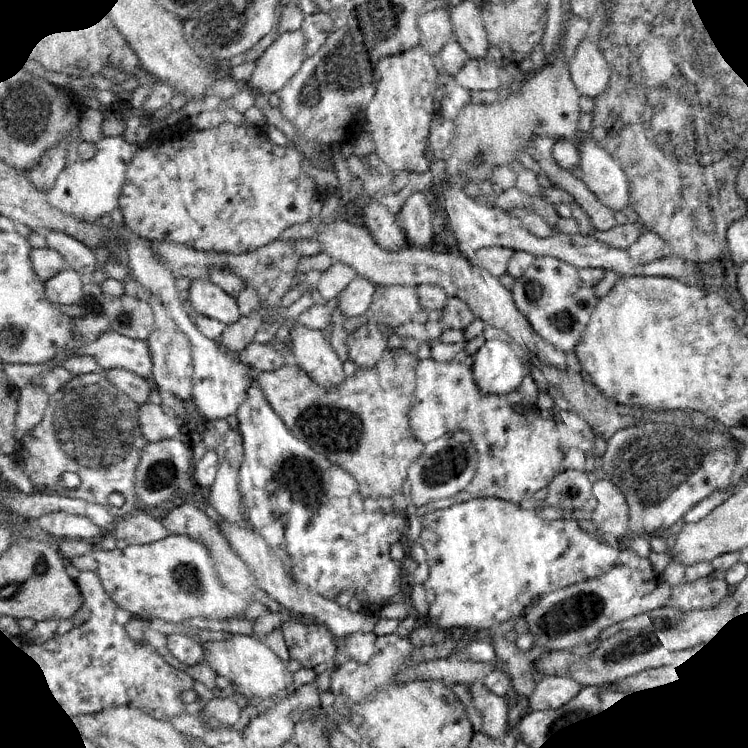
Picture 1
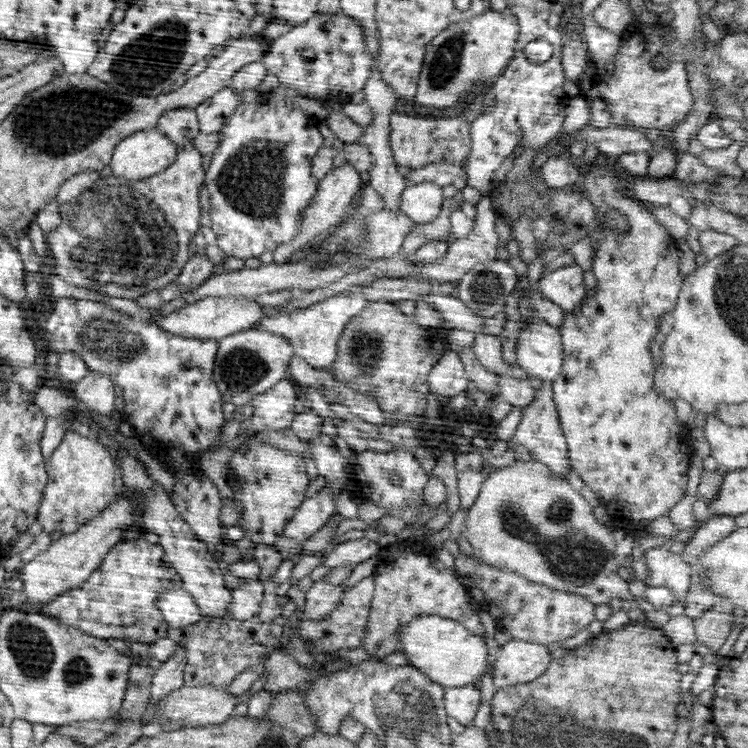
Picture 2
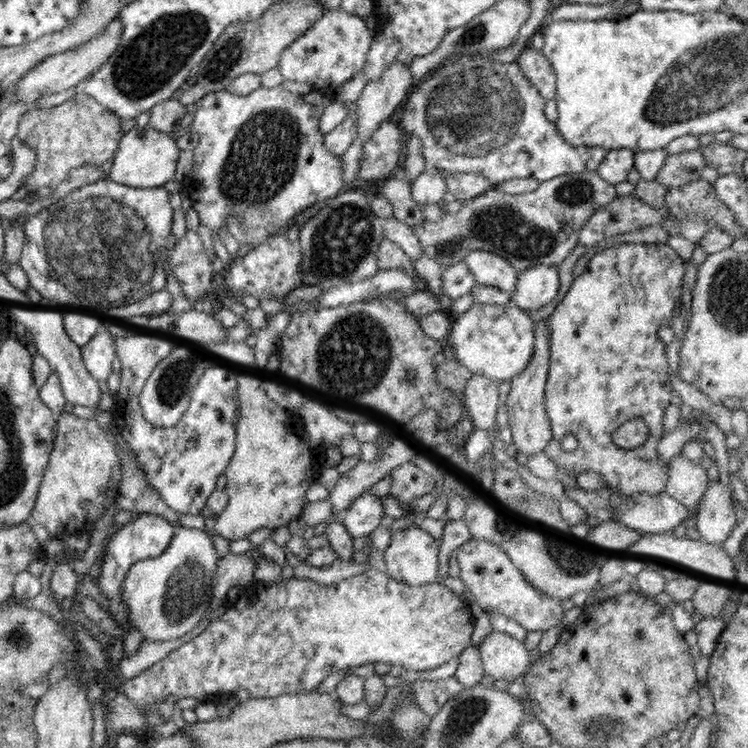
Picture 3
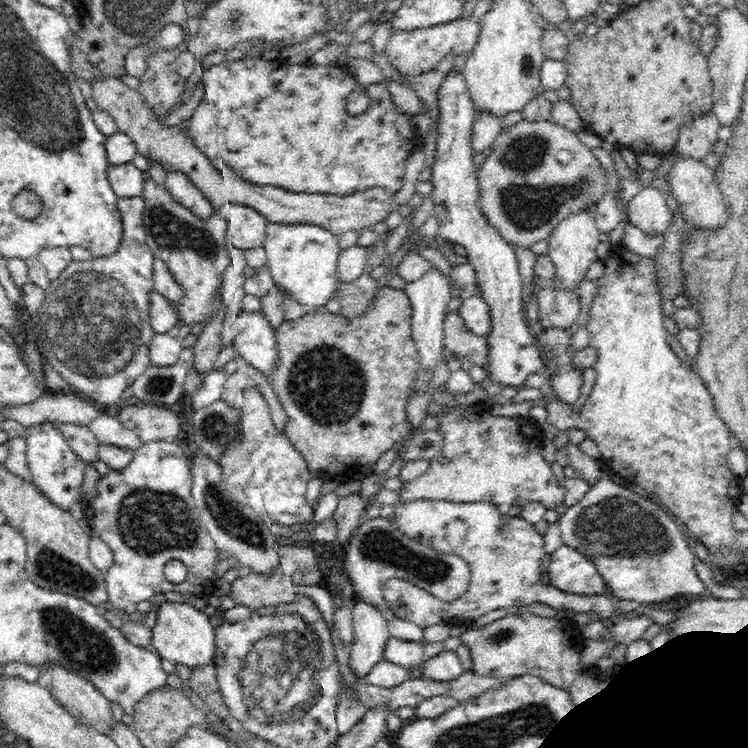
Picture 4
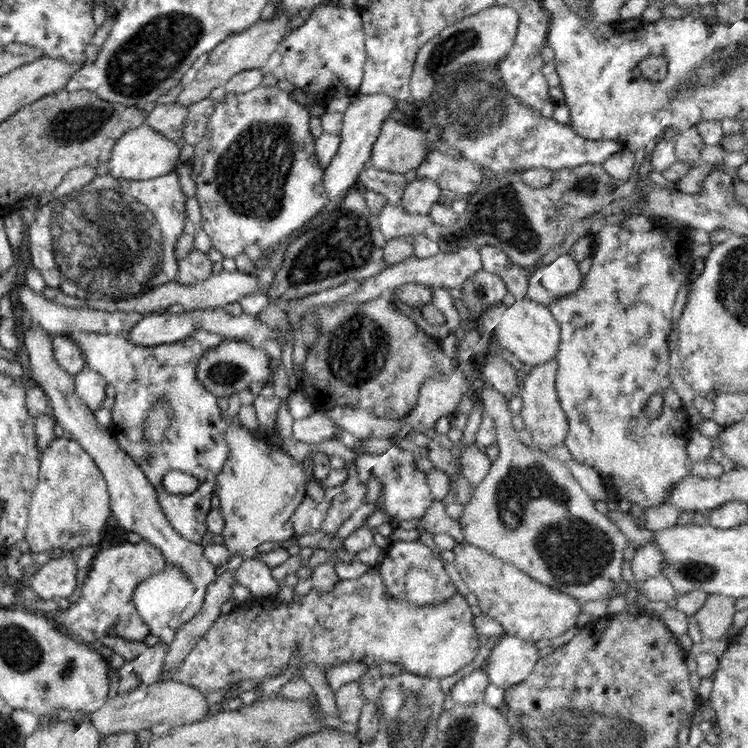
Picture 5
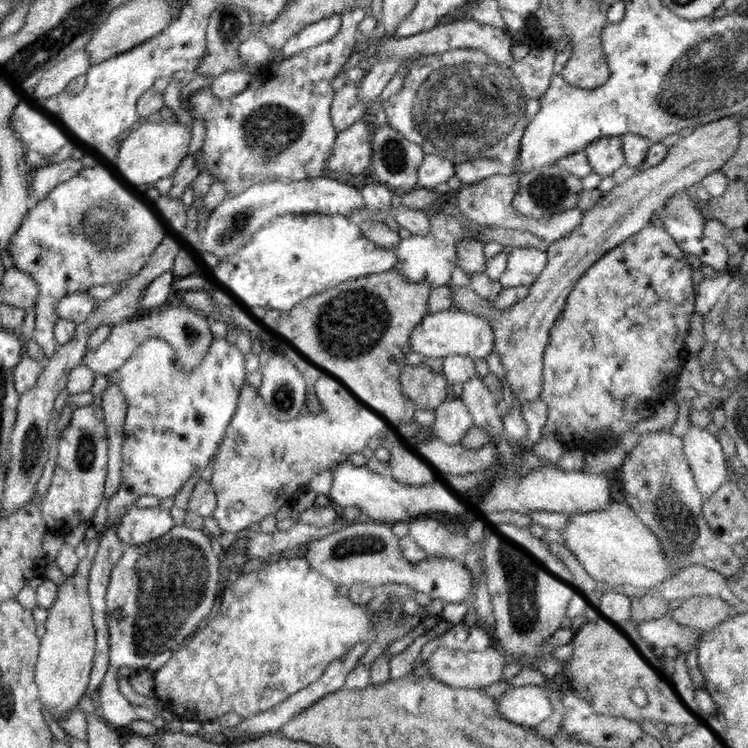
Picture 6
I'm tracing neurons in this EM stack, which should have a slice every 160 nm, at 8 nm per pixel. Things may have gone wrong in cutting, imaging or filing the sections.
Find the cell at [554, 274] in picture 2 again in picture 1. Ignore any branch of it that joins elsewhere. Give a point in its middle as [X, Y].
[208, 298]

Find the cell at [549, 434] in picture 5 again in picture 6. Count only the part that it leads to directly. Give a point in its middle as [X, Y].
[521, 335]

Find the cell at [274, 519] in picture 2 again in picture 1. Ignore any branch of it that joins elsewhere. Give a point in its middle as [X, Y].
[520, 451]

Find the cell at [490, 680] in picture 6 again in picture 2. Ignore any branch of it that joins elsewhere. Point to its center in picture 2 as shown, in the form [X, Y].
[520, 662]

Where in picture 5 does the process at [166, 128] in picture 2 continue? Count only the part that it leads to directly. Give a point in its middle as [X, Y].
[169, 119]

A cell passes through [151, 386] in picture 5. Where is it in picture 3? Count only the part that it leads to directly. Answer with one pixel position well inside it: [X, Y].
[184, 463]

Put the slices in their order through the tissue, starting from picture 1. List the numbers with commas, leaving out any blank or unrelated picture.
1, 6, 4, 3, 5, 2

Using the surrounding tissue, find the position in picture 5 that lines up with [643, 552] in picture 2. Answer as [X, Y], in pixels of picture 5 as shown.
[648, 547]

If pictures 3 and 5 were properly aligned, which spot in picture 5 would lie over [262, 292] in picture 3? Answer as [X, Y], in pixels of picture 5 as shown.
[263, 283]

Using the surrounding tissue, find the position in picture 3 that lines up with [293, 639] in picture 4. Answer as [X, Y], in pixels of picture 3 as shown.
[128, 266]

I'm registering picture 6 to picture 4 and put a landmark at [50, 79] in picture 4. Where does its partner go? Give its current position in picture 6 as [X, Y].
[721, 100]

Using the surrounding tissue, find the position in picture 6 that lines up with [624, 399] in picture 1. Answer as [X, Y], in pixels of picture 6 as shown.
[233, 578]

